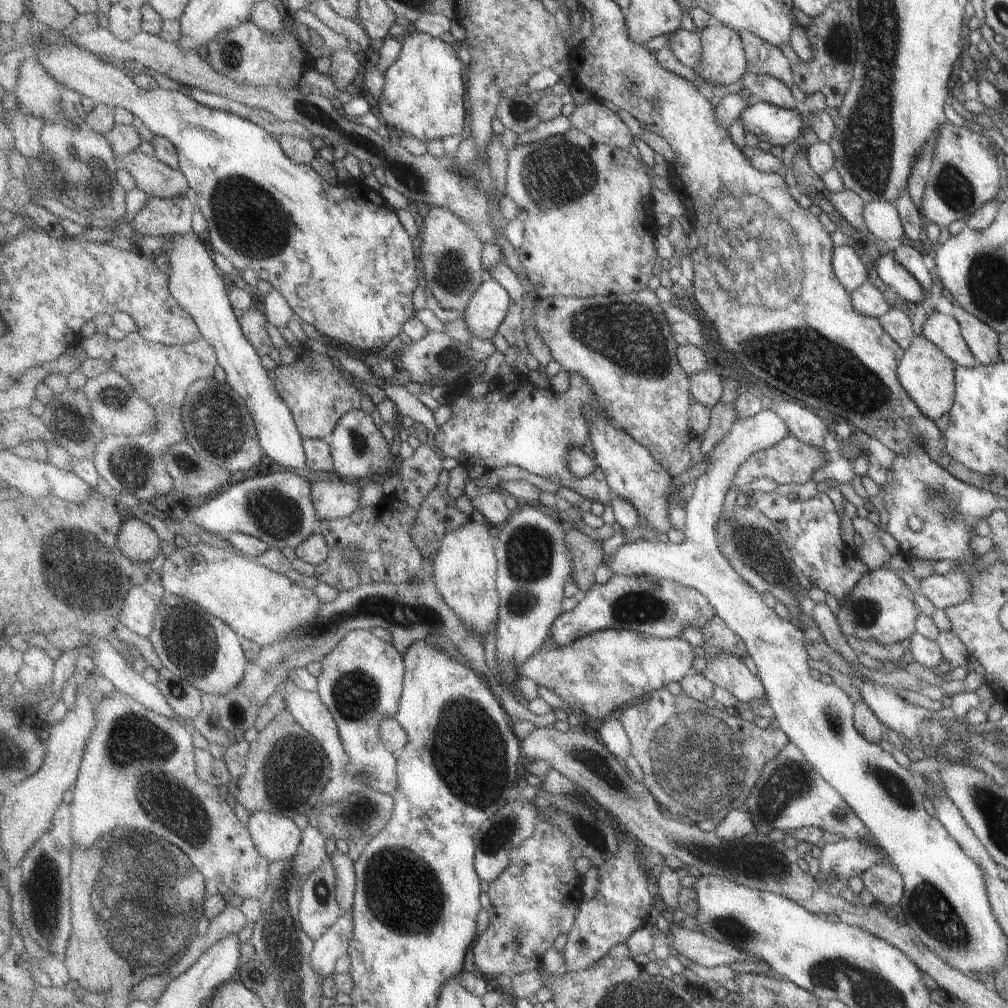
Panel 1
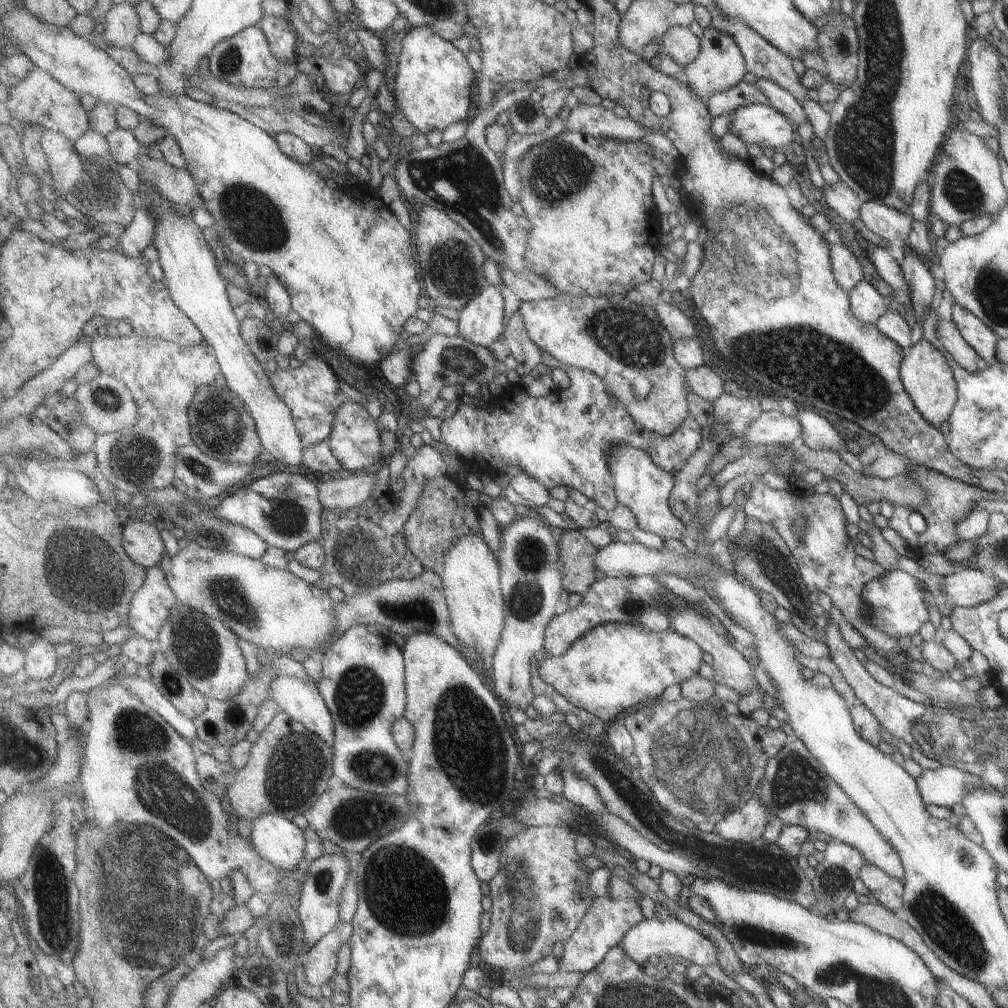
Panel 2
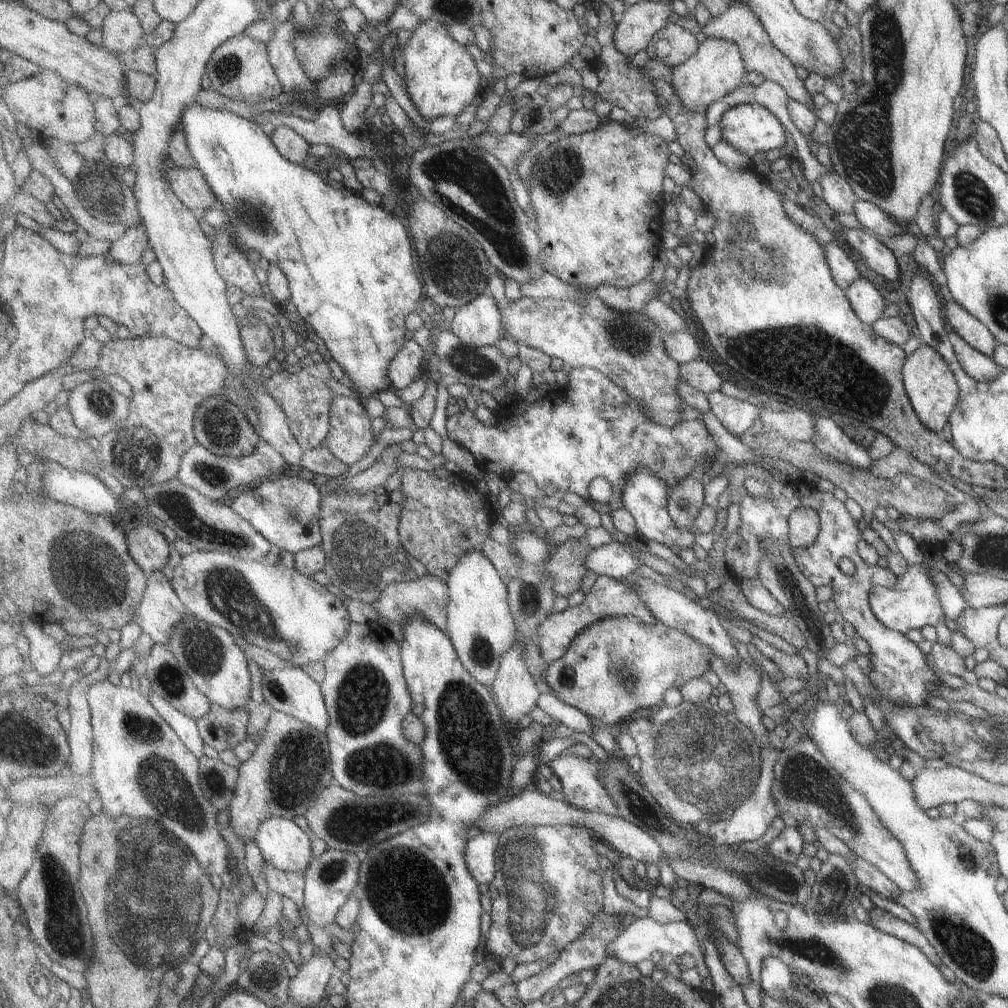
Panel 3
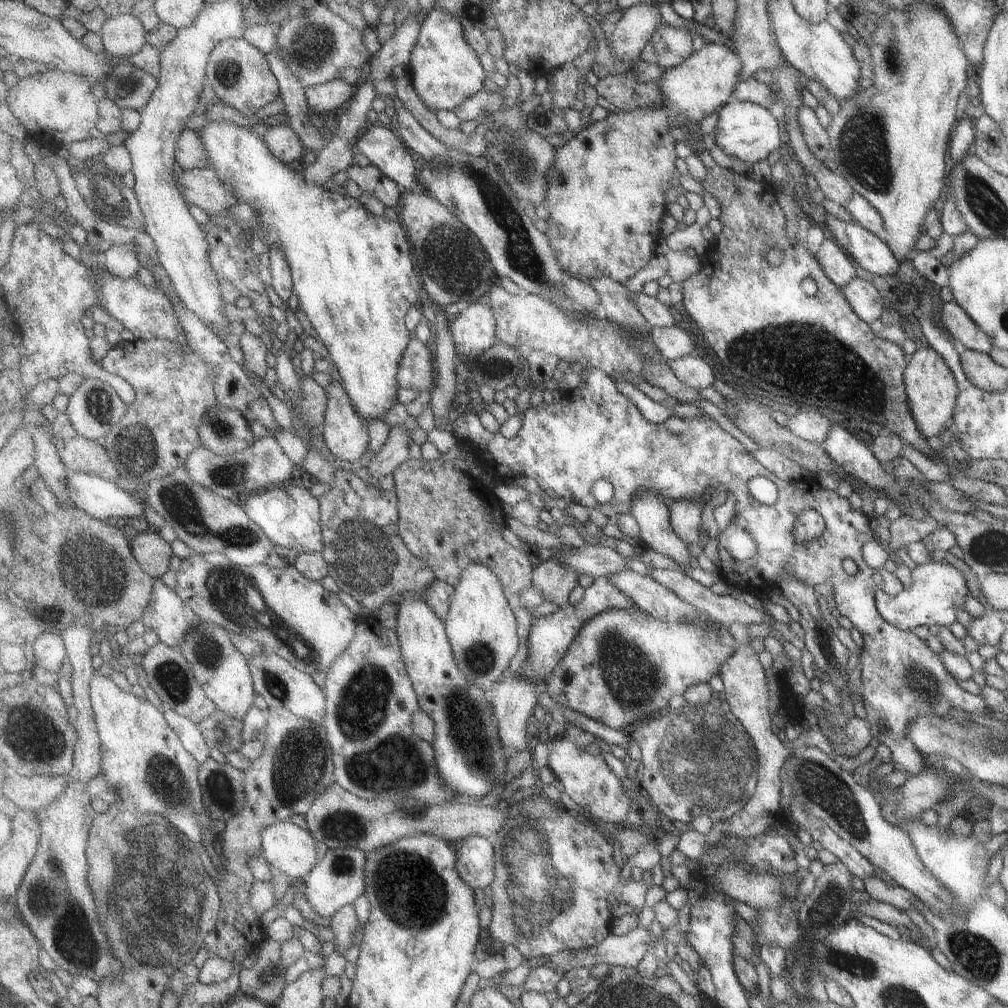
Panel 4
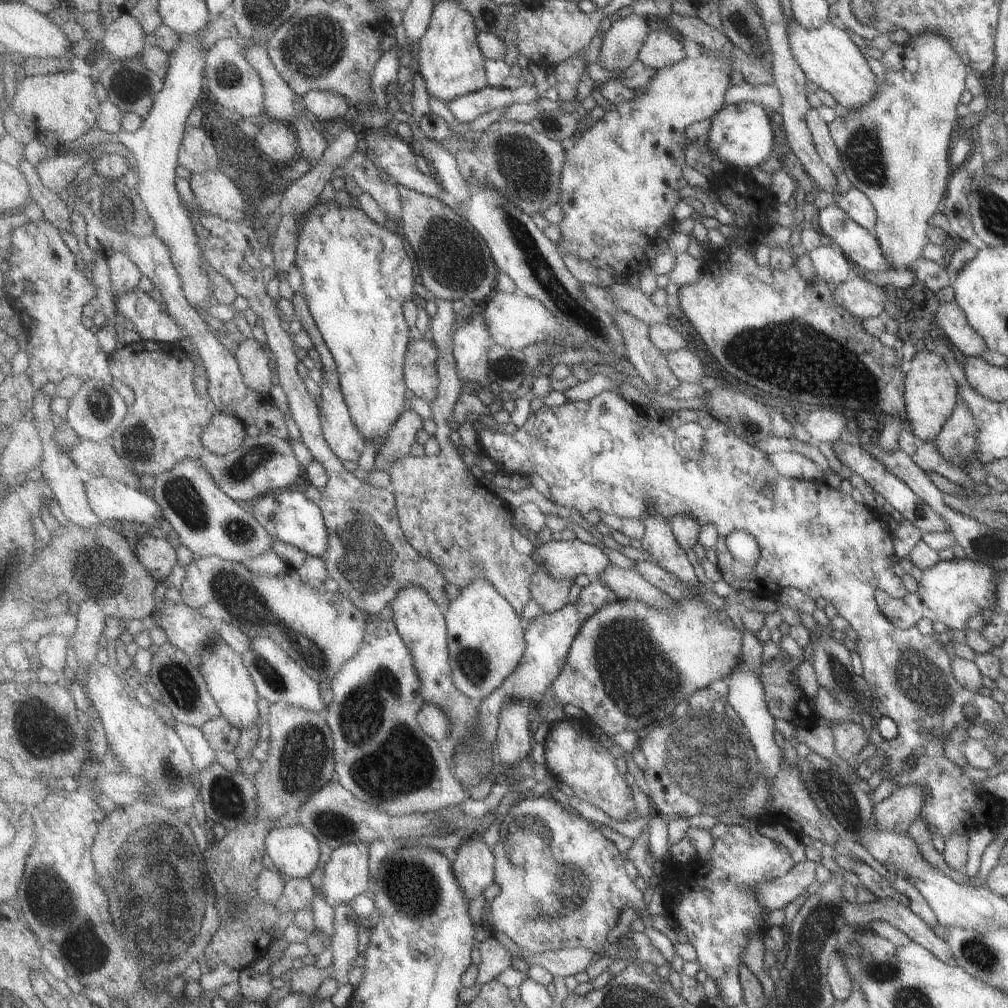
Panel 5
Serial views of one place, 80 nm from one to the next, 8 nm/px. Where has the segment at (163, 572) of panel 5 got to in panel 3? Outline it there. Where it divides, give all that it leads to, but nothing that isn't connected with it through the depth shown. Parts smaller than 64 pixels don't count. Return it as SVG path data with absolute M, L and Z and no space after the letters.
M146 519L126 532L129 554L146 574L165 568L170 558L170 542L161 531L151 527Z

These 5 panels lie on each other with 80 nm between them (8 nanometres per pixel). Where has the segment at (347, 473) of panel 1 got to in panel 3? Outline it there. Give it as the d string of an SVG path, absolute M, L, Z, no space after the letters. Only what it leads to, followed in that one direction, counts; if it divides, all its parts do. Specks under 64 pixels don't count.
M337 395L331 408L331 432L325 441L331 453L349 467L363 461L375 444L373 418L357 398Z

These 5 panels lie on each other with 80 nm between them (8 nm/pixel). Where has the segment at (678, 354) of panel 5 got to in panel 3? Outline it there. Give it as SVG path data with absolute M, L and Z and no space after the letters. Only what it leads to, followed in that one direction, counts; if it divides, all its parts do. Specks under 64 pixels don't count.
M701 358L681 365L681 379L708 396L718 393L723 382L716 369Z

